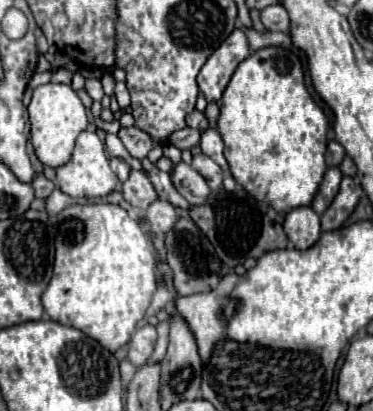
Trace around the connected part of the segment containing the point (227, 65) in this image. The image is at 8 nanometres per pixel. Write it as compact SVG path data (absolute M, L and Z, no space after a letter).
M234 30L206 60L198 74L198 88L208 102L218 102L236 66L250 56L250 46L242 30Z

